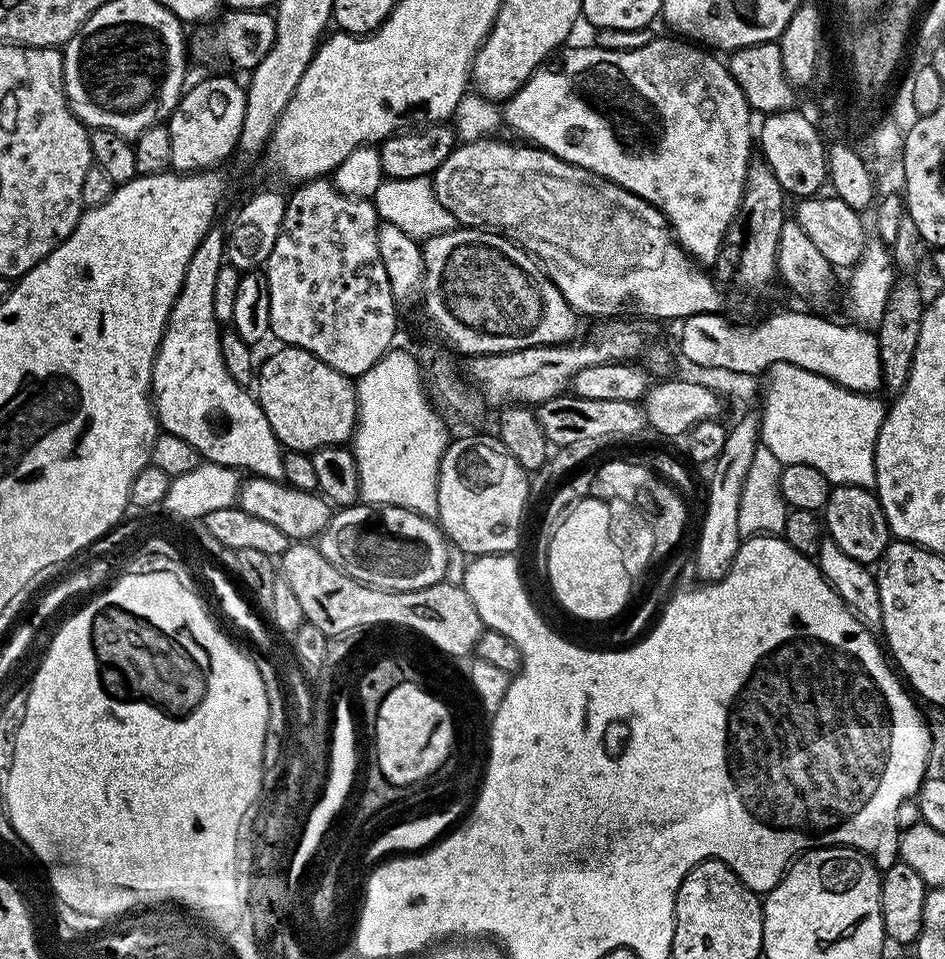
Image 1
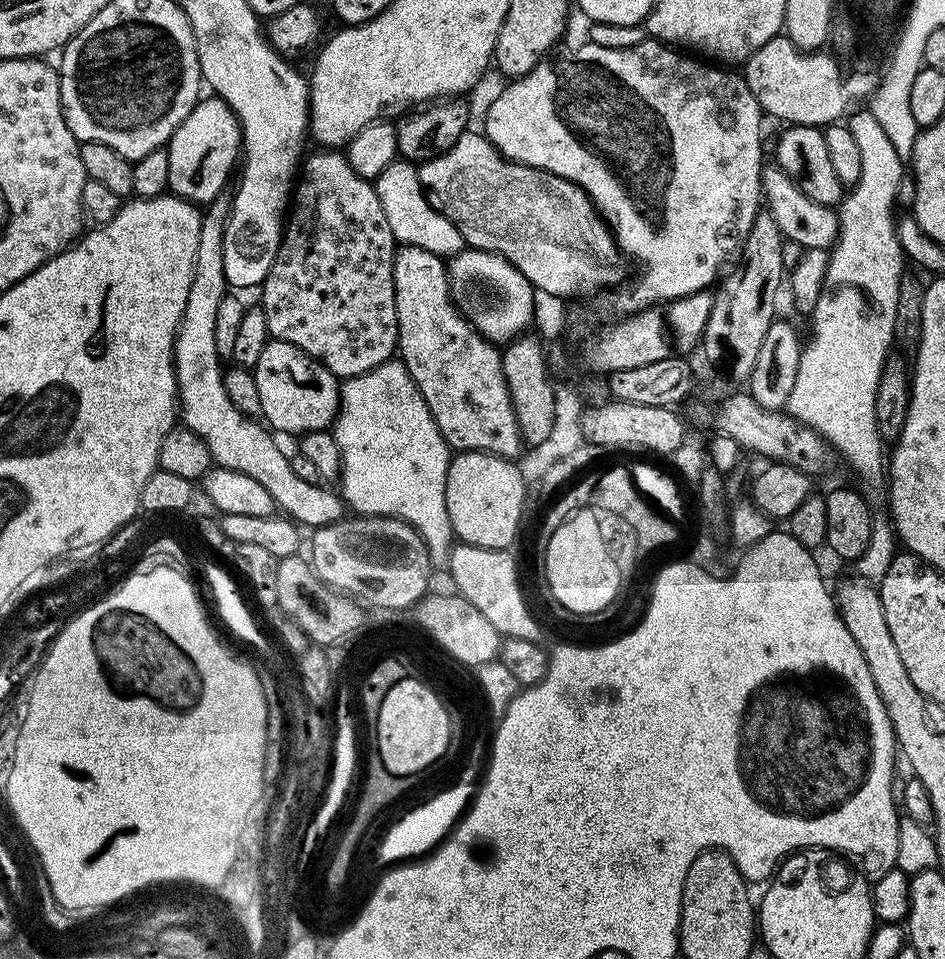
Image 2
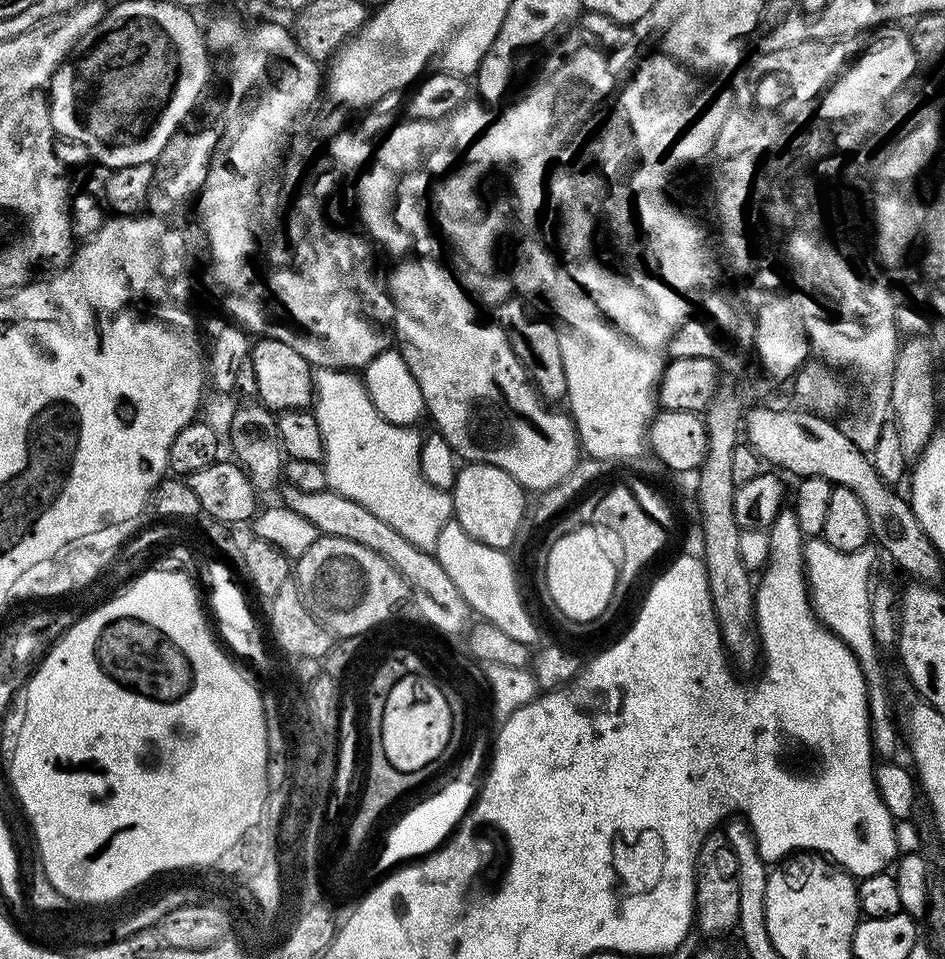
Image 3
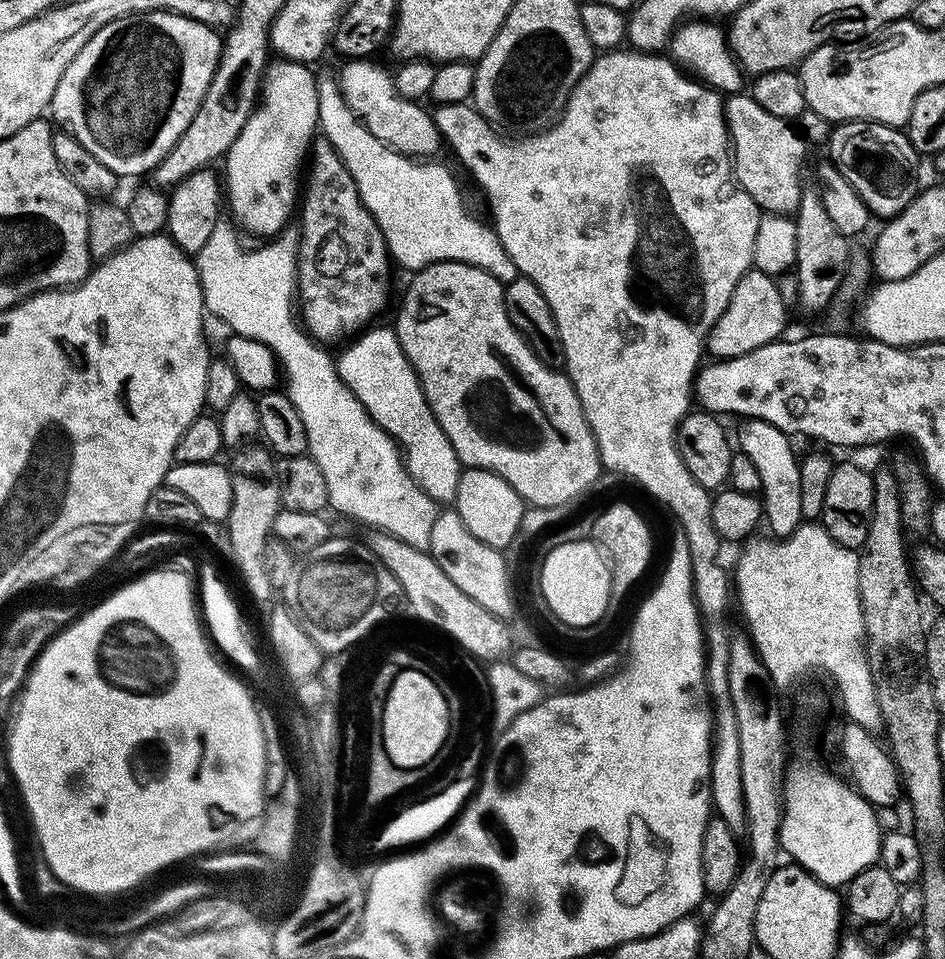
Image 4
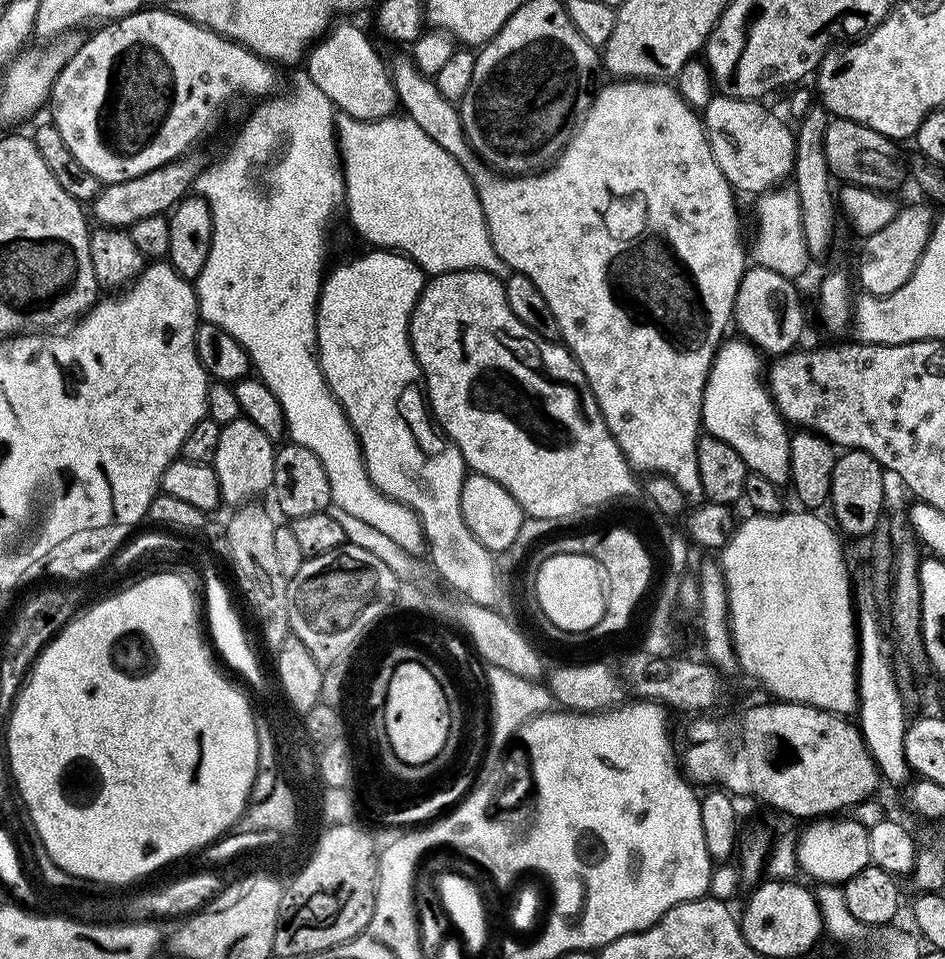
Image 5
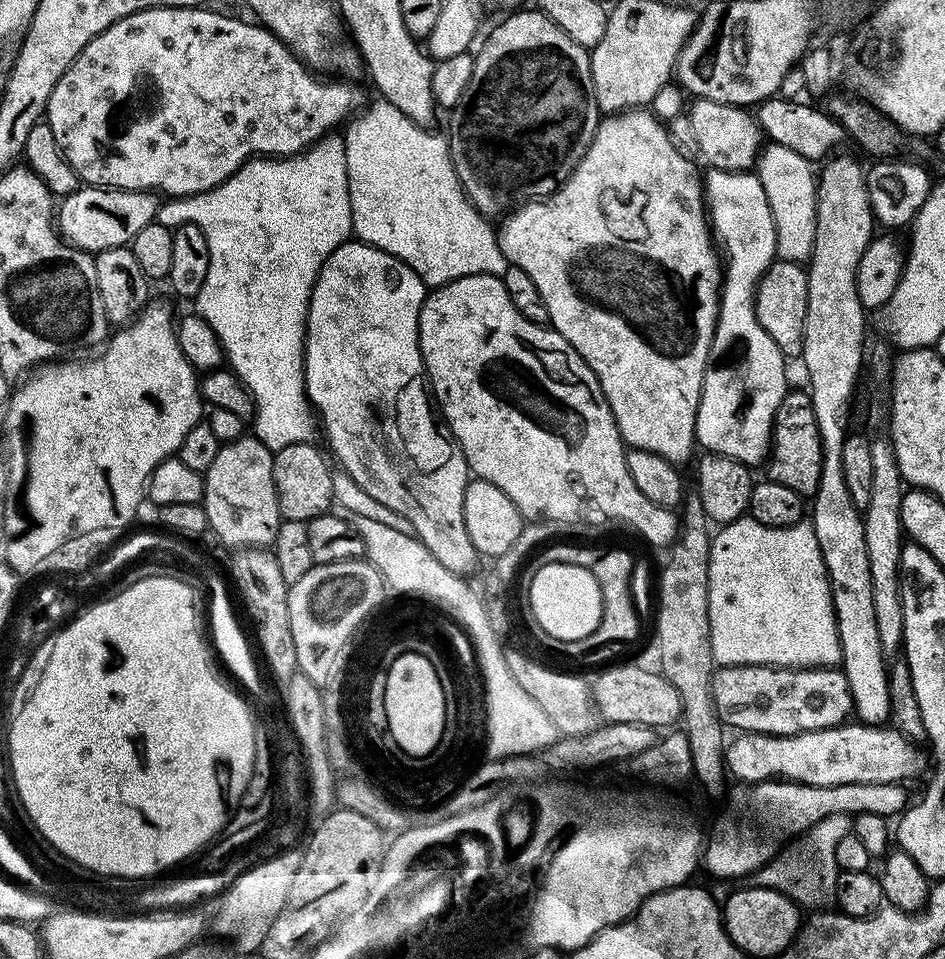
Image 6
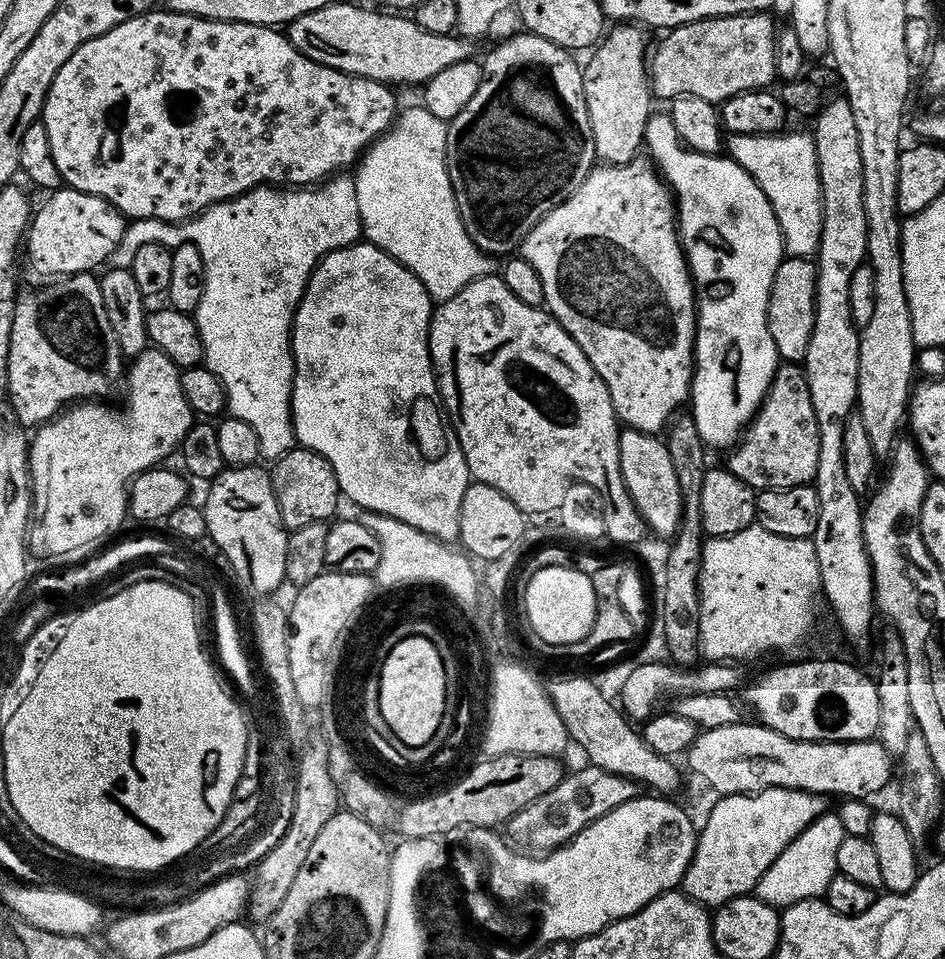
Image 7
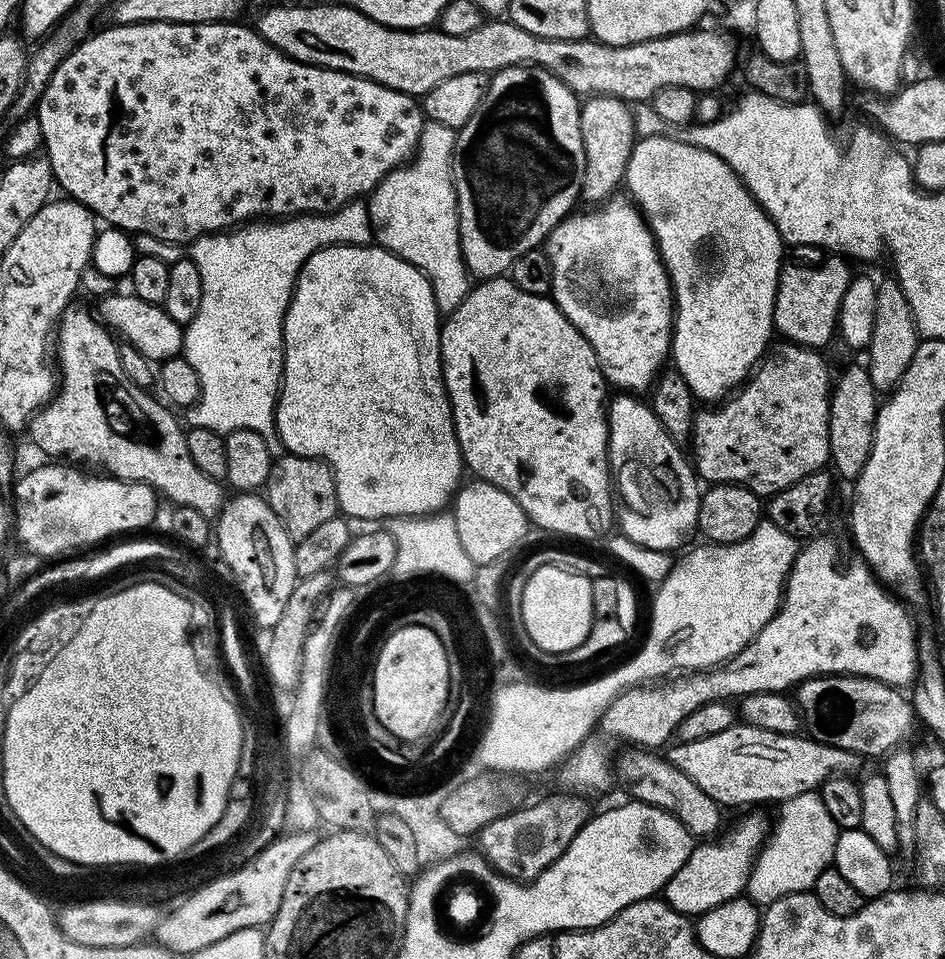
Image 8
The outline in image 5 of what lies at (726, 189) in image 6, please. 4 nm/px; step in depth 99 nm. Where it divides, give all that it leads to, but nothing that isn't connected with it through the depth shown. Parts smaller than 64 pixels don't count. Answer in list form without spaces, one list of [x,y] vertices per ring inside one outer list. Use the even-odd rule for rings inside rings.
[[[728,338],[721,343],[708,371],[700,411],[703,431],[734,446],[749,472],[762,474],[779,486],[787,485],[790,480],[789,425],[772,400],[762,368],[760,372],[762,356],[756,345],[743,338],[735,339]]]

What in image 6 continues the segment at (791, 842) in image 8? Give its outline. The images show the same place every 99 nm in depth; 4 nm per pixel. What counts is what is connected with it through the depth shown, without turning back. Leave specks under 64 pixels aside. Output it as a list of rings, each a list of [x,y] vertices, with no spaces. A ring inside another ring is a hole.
[[[830,814],[830,818],[822,818],[822,822],[808,829],[795,842],[789,843],[779,855],[769,860],[759,872],[755,873],[755,883],[762,888],[773,888],[783,892],[800,906],[827,905],[824,903],[827,900],[829,903],[833,899],[836,890],[838,842],[842,842],[842,838],[850,835],[853,823],[853,817],[846,814]]]

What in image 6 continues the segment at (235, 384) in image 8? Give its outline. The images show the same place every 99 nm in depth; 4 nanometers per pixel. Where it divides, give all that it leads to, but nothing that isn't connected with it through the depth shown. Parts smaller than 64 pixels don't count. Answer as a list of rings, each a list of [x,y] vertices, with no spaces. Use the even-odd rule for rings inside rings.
[[[329,134],[324,136],[321,140],[316,141],[311,148],[304,149],[296,156],[281,156],[279,158],[253,158],[246,161],[240,169],[235,172],[230,178],[226,178],[226,182],[222,182],[218,186],[214,186],[210,190],[205,192],[200,192],[196,196],[178,196],[175,198],[168,198],[161,203],[159,210],[156,211],[155,223],[166,226],[173,230],[181,228],[184,224],[196,224],[202,230],[202,234],[206,234],[206,246],[210,250],[210,270],[206,270],[206,282],[202,282],[202,290],[194,298],[194,304],[196,304],[195,311],[200,317],[206,321],[210,327],[214,330],[214,334],[218,338],[218,342],[222,346],[224,351],[224,358],[227,367],[231,369],[237,380],[247,388],[249,394],[252,396],[252,402],[254,405],[254,425],[256,424],[256,429],[254,429],[254,435],[262,443],[269,448],[269,450],[274,454],[278,450],[282,450],[286,446],[291,444],[306,444],[313,439],[312,435],[317,435],[318,432],[318,420],[314,415],[314,409],[308,402],[308,396],[304,392],[304,334],[308,327],[308,303],[312,297],[312,291],[314,290],[314,282],[318,278],[318,274],[322,270],[322,266],[326,262],[326,258],[330,258],[330,254],[334,254],[336,248],[340,248],[344,244],[349,243],[350,237],[353,235],[352,231],[352,207],[350,206],[350,186],[348,185],[348,171],[346,170],[346,150],[344,149],[344,137],[340,134]]]

